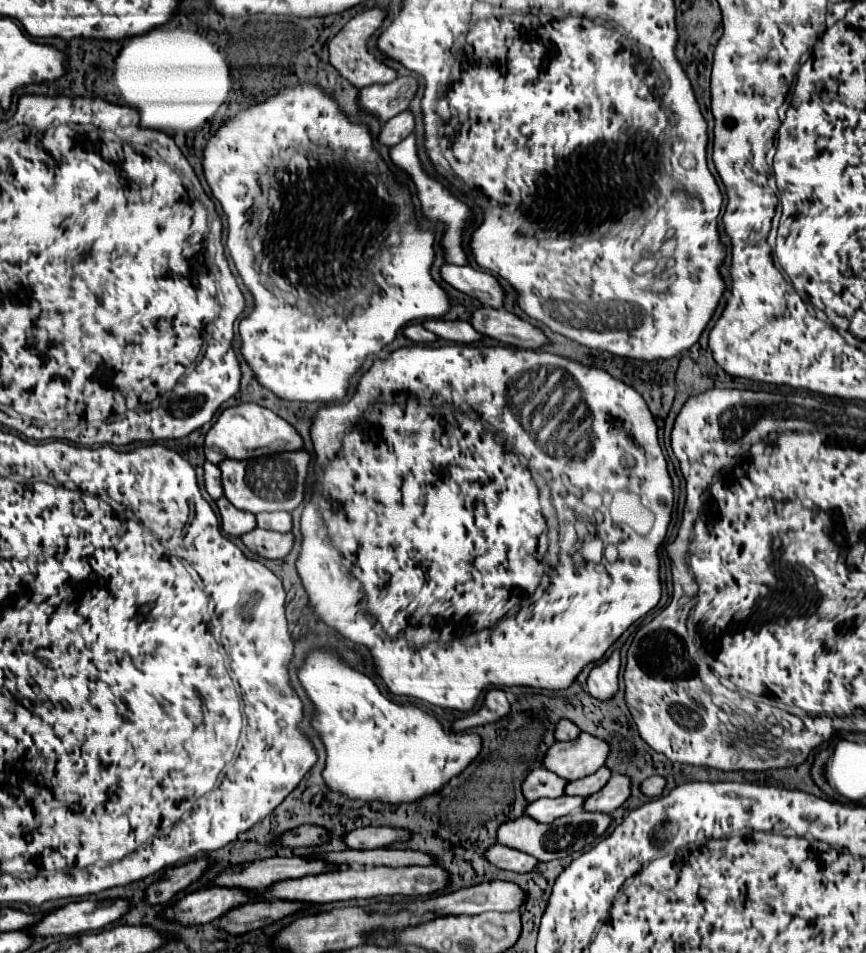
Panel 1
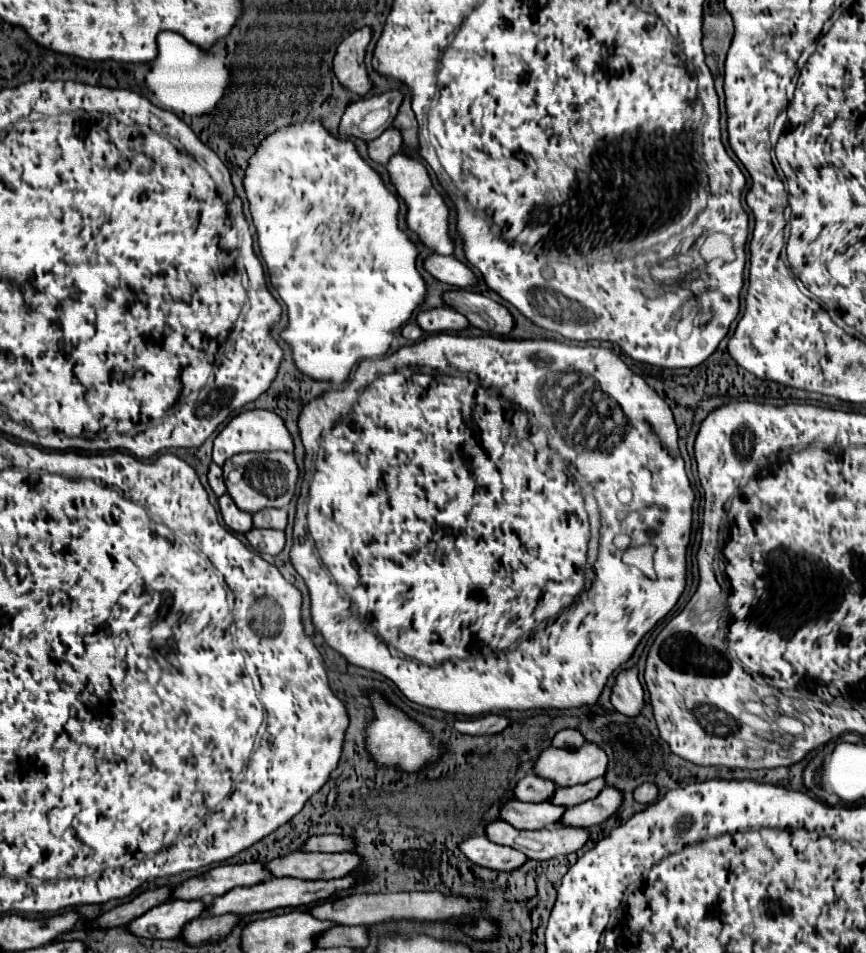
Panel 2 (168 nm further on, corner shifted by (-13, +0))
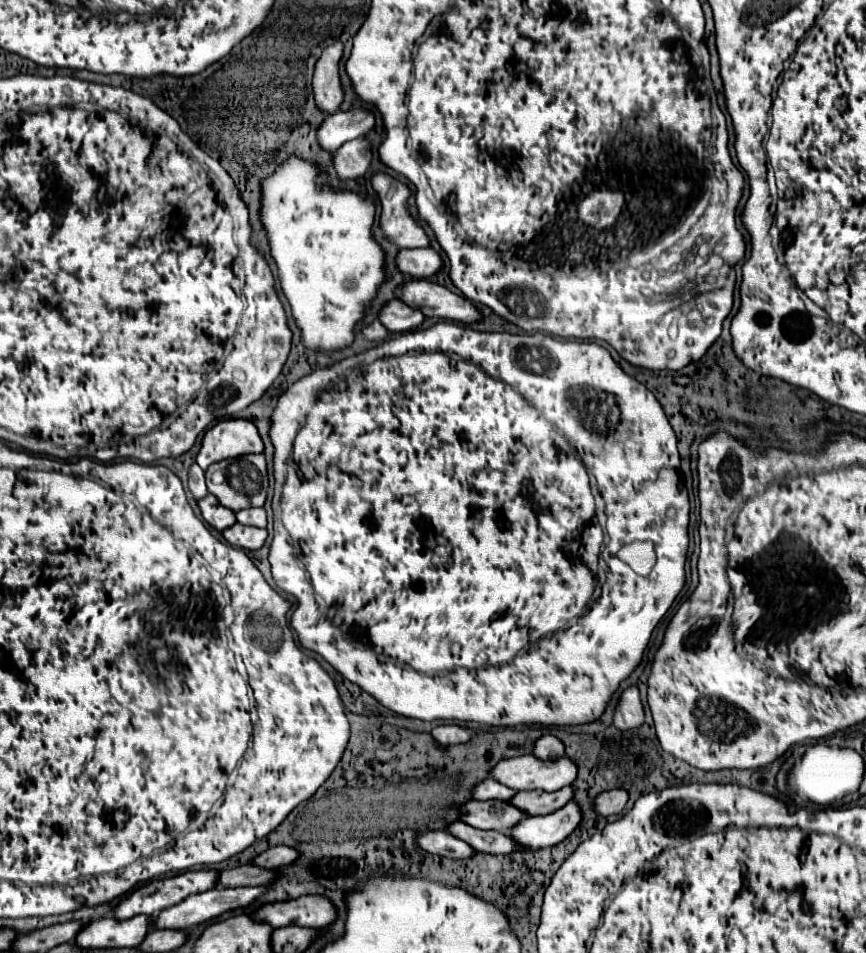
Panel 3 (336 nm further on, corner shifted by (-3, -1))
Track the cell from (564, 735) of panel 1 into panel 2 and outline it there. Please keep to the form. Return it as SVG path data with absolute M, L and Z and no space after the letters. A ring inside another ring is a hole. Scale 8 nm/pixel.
M560 730L554 738L552 738L552 746L554 748L570 748L570 750L578 750L584 744L584 736L578 730Z

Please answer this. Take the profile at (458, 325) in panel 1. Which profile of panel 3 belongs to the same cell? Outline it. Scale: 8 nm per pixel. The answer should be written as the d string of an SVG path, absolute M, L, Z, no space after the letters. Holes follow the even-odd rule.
M394 299L380 311L380 321L392 333L406 333L418 329L424 323L424 315L414 307Z

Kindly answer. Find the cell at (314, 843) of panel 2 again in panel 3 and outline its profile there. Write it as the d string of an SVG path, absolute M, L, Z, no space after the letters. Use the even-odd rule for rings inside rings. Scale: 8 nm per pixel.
M278 845L278 847L270 847L268 851L260 853L254 859L254 863L260 867L286 867L294 863L294 859L298 859L298 851L294 847Z

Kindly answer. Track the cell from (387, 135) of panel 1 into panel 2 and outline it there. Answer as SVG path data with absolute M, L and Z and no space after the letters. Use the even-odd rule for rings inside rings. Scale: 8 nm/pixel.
M388 128L382 136L368 142L368 156L376 164L386 164L402 146L402 136L396 128Z

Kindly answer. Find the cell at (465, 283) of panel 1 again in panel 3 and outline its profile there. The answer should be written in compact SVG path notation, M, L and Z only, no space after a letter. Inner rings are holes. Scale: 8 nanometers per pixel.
M432 247L400 249L396 263L398 263L398 269L402 273L408 273L408 275L420 277L420 279L428 279L444 267L442 257Z

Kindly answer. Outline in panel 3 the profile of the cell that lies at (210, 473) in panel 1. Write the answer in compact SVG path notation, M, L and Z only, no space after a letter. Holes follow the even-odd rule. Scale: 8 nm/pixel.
M192 465L190 467L190 479L188 479L188 485L190 485L190 491L196 499L202 499L208 495L208 489L206 489L206 477L204 477L204 471L200 469L200 465Z

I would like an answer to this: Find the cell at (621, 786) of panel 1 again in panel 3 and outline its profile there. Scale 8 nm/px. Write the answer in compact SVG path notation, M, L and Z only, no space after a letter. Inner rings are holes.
M570 801L566 807L538 817L524 817L512 831L512 837L530 847L530 849L542 849L552 847L566 839L582 821L582 811L578 803Z

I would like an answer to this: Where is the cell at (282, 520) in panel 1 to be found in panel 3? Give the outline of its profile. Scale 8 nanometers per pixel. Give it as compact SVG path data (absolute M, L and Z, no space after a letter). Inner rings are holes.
M242 509L236 513L238 523L242 525L252 525L252 527L266 527L266 511L264 509Z

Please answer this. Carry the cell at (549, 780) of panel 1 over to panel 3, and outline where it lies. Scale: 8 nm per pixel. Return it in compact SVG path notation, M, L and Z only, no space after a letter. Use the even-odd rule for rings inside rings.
M486 779L474 791L476 799L504 799L504 801L510 801L512 795L514 795L514 791L506 785L502 785L502 783L498 783L496 779Z

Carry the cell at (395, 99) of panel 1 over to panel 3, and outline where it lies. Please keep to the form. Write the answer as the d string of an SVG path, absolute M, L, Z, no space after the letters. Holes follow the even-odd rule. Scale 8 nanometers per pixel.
M348 109L348 111L336 111L324 119L324 123L318 129L318 143L326 151L338 151L346 141L364 137L372 131L376 119L374 113L368 109Z

